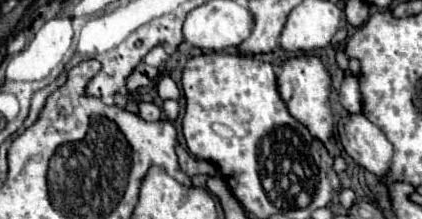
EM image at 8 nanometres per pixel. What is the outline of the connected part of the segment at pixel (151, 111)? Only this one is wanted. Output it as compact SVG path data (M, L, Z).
M140 102L140 116L142 116L146 122L156 122L156 120L160 120L160 114L162 114L162 110L160 110L154 102Z

